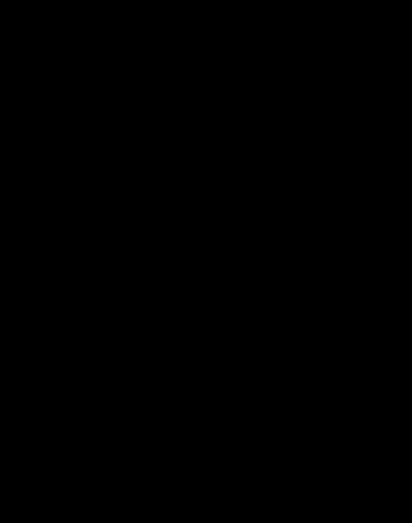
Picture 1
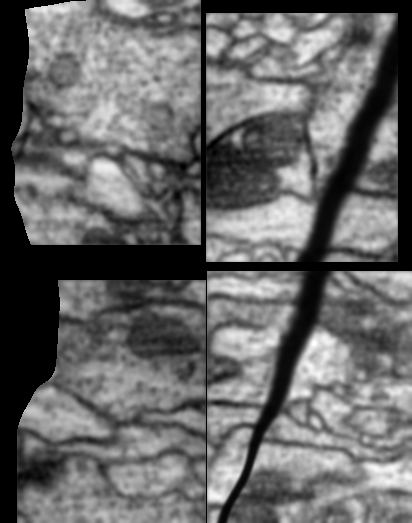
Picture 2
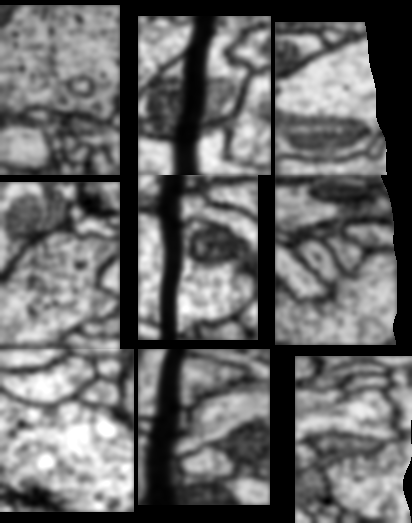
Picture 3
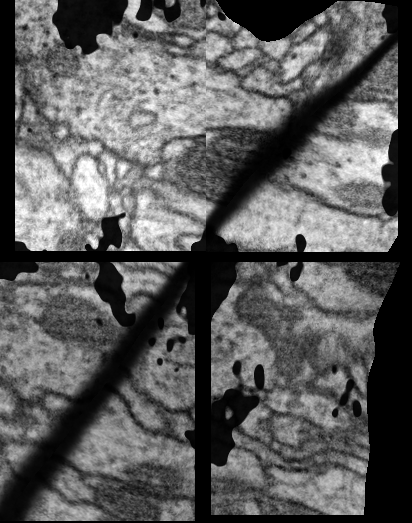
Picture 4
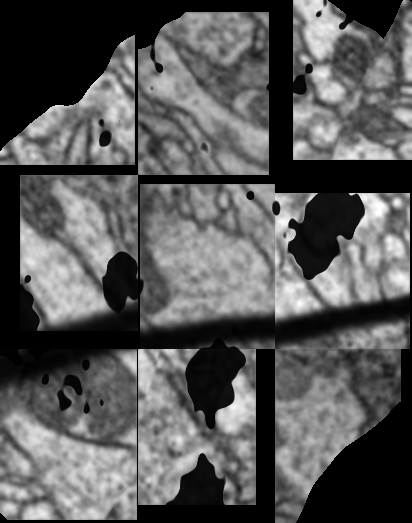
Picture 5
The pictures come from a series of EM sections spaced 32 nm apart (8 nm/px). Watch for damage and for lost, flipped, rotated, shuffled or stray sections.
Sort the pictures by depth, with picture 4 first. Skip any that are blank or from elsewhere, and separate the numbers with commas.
4, 2, 5, 3

